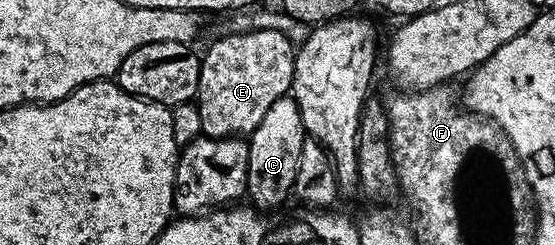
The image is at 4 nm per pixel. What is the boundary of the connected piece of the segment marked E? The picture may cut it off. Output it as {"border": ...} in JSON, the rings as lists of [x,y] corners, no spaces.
{"border":[[[260,29],[259,31],[235,30],[234,35],[226,35],[218,39],[206,55],[201,56],[202,72],[198,82],[196,104],[199,107],[200,119],[203,122],[202,135],[213,139],[227,137],[246,137],[264,121],[264,113],[276,105],[278,99],[283,98],[294,86],[294,56],[295,44],[289,37],[276,29]]]}

